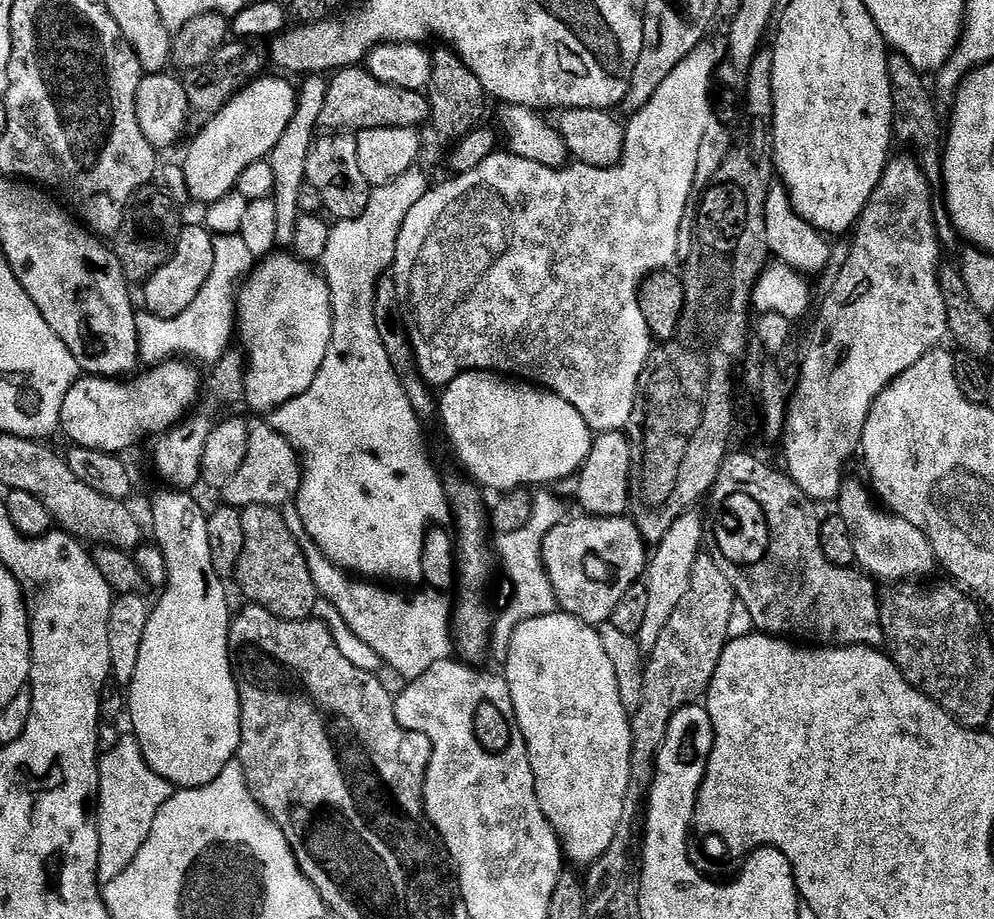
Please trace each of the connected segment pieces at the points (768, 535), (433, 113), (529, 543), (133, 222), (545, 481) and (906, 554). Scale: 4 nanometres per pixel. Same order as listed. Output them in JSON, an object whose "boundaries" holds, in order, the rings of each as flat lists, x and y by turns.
{"boundaries":[[[772,466,756,468,756,472,764,476,764,508,768,508,768,524,715,524,711,519,706,524,707,551,722,574,726,574,735,599,744,603,756,627,753,629,777,638,807,642,812,646,849,648,852,644,864,644,868,648,876,648,883,645,877,585,859,571,852,572,851,567,840,568,827,560,820,545,821,517,817,509,811,507,808,519,805,519,798,502,802,493,793,485,791,477,780,470,775,472]],[[440,46,437,51,433,51,432,55,432,77,426,89,428,97,428,110,430,113,431,127,436,127,436,132,442,139,447,142,455,142,468,135,473,128,481,123,480,115,484,112,484,100,486,101,486,93,482,82,478,82,478,78,467,68,462,62,462,58,457,52,453,52,447,46]],[[532,504,531,515,524,526,519,527,514,532,501,534,497,537,496,552,498,560,510,580,512,586,512,596,510,602,502,612,502,616,497,615,493,621,493,633,500,636,509,636,522,621,531,617,545,616,554,613,559,609,559,604,555,598,555,593,551,588,549,578,542,565,542,542,547,536,548,529,541,524,538,516,538,504]],[[157,186,139,188,124,210,122,226,116,231,110,247,116,253,129,285,140,286,149,280,172,256,173,247,182,227,176,204]],[[471,370,458,374,443,389,440,396,440,424,460,459,460,464,473,476,481,489,493,488,496,494,524,490,529,486,552,486,555,480,575,477,591,452,594,433,588,424,558,394,531,382,521,382,487,370]],[[848,482,843,485,838,497,838,515,845,520,845,526,851,536,855,563,860,563,859,567,876,582,916,582,920,580,919,576,928,576,932,571,937,571,938,561,924,532,918,530,918,526,906,522,906,518,883,507,875,508,872,505,873,497,869,489,865,488,860,484]]]}

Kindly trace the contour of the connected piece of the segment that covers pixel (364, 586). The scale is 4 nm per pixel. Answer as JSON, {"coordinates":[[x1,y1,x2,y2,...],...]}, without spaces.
{"coordinates":[[295,501,282,504,280,509,283,521,303,550,317,595,336,606,348,628,362,643,368,644,386,666,389,665,402,679,409,681,416,680,438,661,451,657,452,602,443,595,443,591,425,590,412,598,376,585,379,583,353,576,333,563,310,538,301,516,297,514]]}

